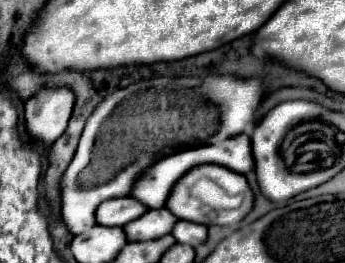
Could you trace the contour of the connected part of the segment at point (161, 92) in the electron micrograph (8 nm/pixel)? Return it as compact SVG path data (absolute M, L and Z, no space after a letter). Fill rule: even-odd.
M235 76L153 78L135 82L131 84L131 88L107 96L89 116L75 158L61 176L61 218L67 230L71 234L81 234L83 230L95 226L97 206L103 200L127 196L135 178L157 160L187 148L219 144L231 136L245 132L245 126L255 122L261 100L263 84L259 80L239 80ZM97 122L103 122L99 126L99 132ZM79 182L105 184L81 188Z

